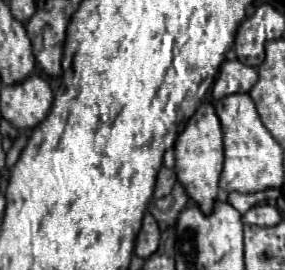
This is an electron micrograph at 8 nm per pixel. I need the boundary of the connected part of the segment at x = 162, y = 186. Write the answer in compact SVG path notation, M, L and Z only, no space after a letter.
M161 167L159 175L157 175L157 185L155 185L153 197L155 197L155 199L161 199L161 197L169 195L171 189L173 189L173 185L175 185L175 181L177 181L175 171L173 171L173 169L167 169L167 167Z

